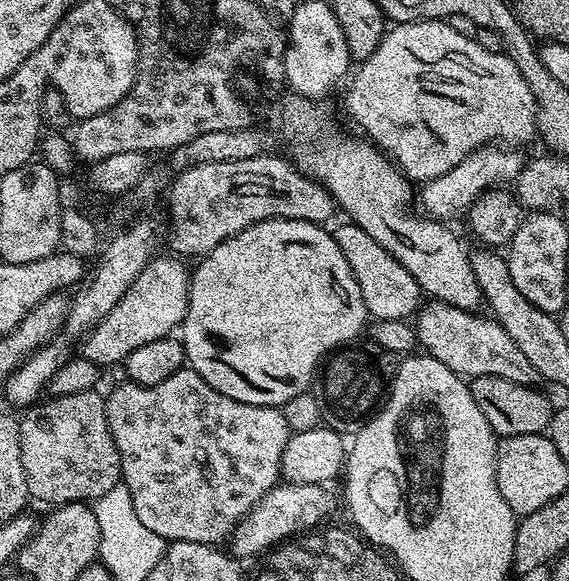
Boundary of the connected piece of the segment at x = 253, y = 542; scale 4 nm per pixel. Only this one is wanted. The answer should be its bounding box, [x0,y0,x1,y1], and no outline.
[238,483,334,557]

